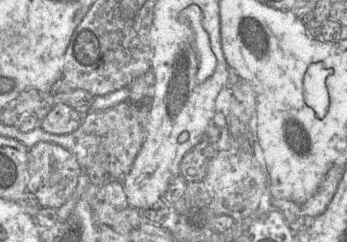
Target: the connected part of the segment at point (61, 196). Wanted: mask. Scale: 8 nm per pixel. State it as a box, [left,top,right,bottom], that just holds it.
[27,142,82,209]

